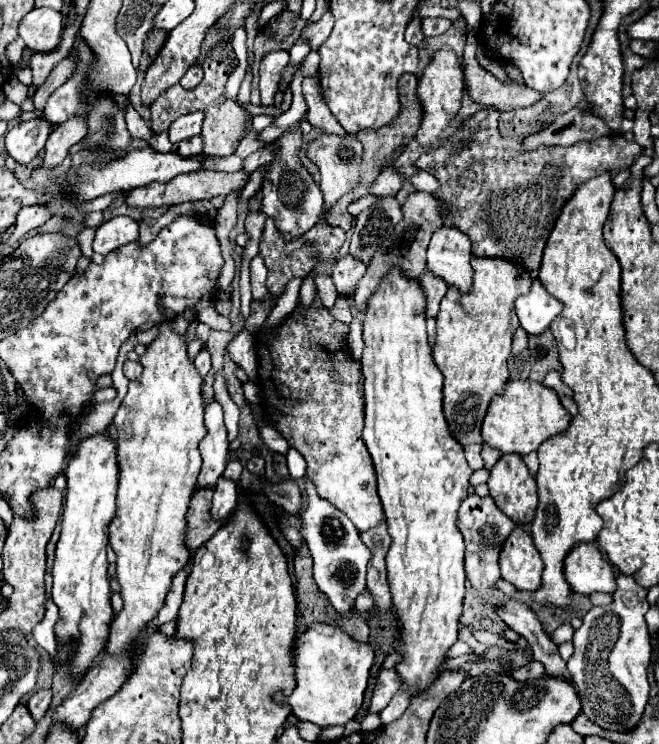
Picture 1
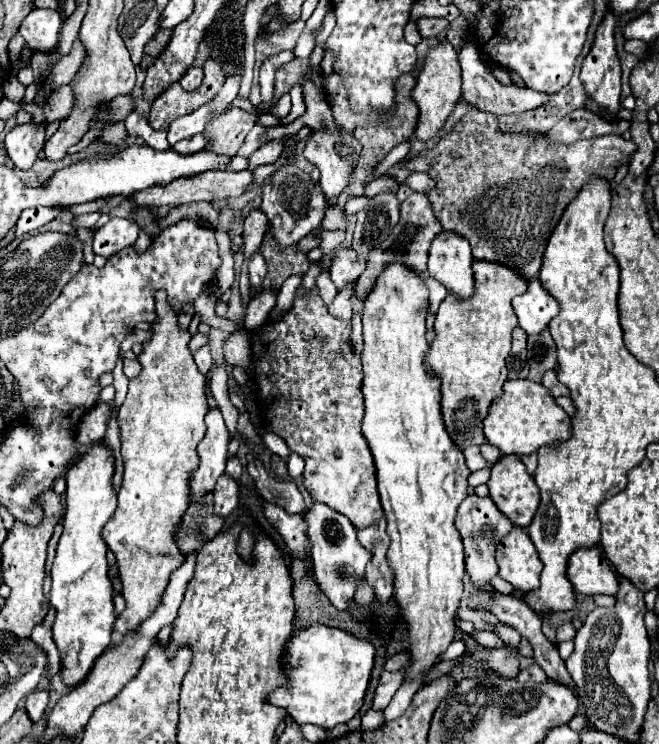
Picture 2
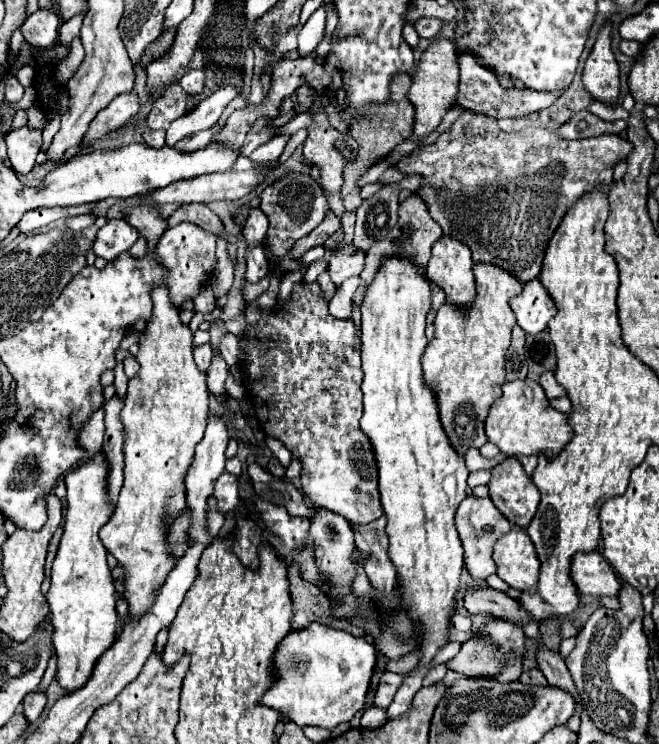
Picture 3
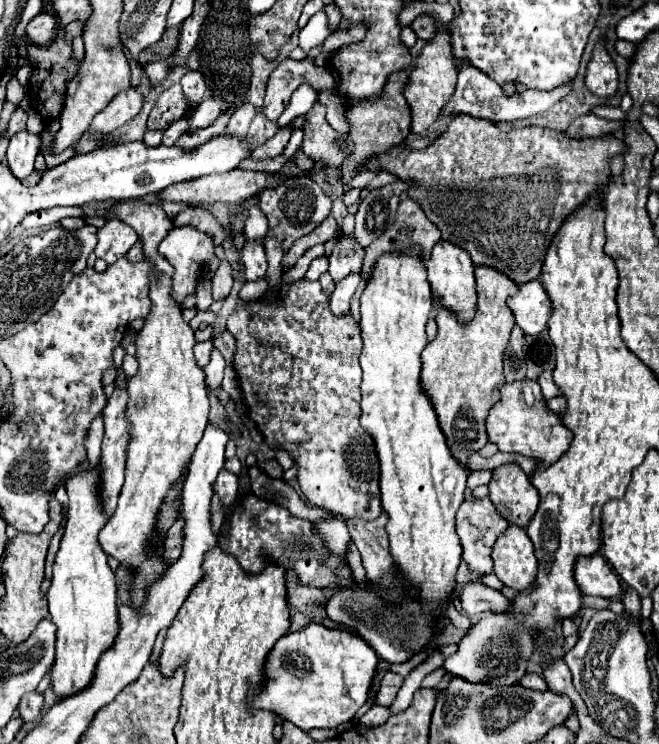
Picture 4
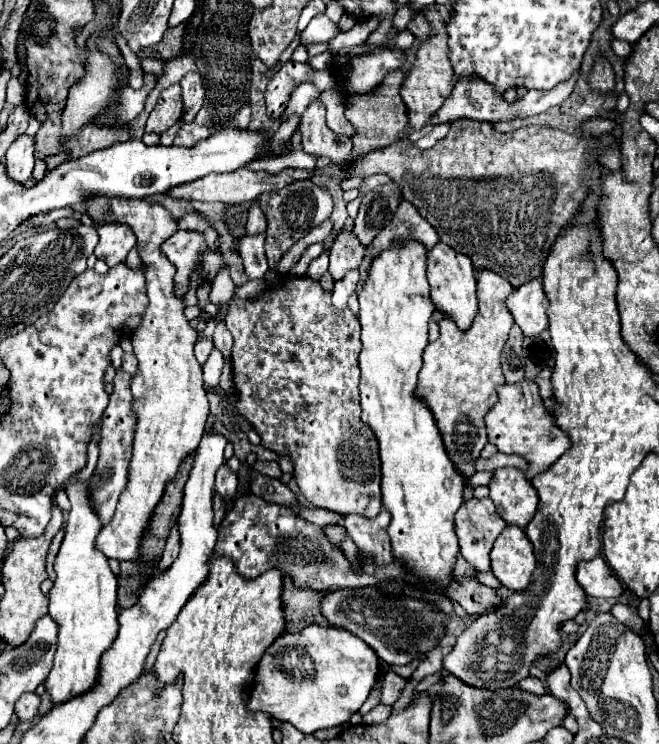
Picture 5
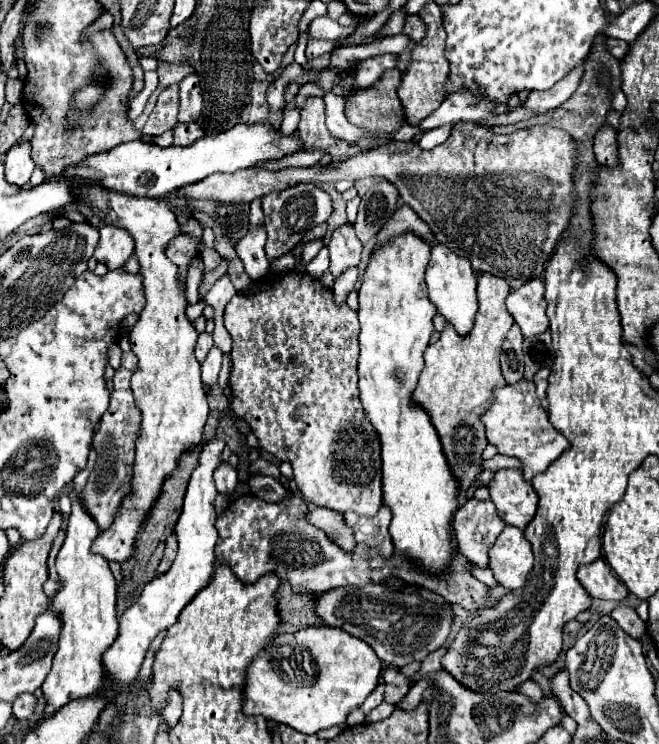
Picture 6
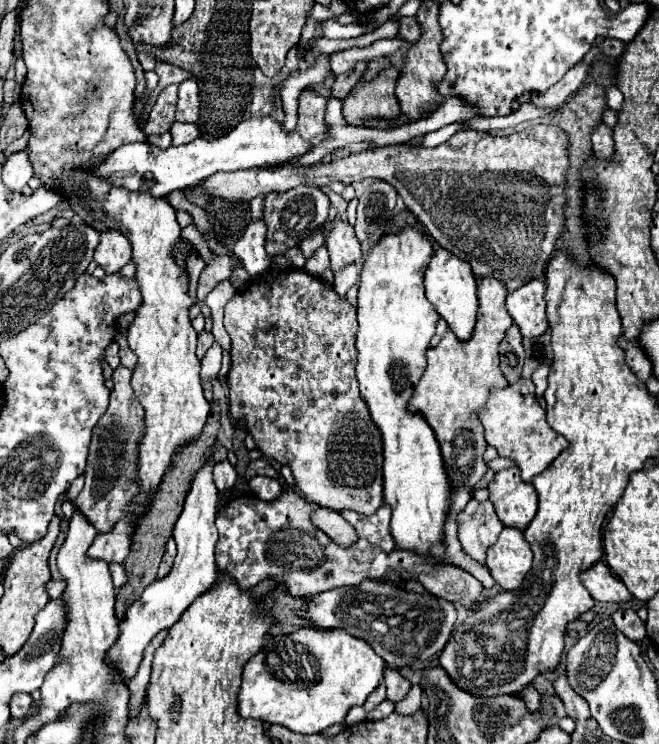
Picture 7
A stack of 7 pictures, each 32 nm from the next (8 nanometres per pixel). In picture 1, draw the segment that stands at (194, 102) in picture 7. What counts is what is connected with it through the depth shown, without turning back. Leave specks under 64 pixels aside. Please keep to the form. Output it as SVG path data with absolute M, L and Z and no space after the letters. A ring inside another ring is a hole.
M192 64L192 66L186 70L186 74L182 76L180 84L182 84L184 88L194 88L194 86L200 84L200 80L202 80L202 66L200 66L200 64Z

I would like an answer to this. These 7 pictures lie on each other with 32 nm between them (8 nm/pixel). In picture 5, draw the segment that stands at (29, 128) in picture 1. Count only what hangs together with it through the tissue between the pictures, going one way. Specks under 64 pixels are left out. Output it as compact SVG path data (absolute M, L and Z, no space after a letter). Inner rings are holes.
M20 134L6 152L6 168L12 180L26 182L34 170L34 146L36 138L28 134Z

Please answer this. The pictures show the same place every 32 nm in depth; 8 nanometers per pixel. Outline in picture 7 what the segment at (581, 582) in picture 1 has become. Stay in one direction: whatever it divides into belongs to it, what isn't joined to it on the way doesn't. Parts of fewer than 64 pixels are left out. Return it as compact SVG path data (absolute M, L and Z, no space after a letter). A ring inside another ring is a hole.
M596 562L590 568L582 570L580 582L594 596L594 600L600 600L600 602L618 602L620 604L620 602L626 602L632 598L632 594L622 584L622 580L604 562Z

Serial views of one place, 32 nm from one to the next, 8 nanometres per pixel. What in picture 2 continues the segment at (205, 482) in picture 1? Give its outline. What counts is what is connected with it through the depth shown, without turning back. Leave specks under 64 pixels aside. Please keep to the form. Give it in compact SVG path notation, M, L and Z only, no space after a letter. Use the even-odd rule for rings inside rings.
M218 406L208 408L206 426L208 426L208 432L204 440L198 444L200 468L196 470L196 478L192 480L192 496L190 496L192 502L200 500L202 494L214 490L214 484L224 474L226 460L228 460L230 438Z

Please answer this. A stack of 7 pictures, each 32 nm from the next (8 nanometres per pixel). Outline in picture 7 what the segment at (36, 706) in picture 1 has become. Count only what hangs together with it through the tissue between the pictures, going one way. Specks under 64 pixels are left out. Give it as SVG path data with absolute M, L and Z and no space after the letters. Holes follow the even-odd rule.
M16 694L14 700L12 700L12 704L10 704L12 718L20 718L20 720L28 718L30 710L32 710L32 704L34 704L34 700L32 700L30 694Z

